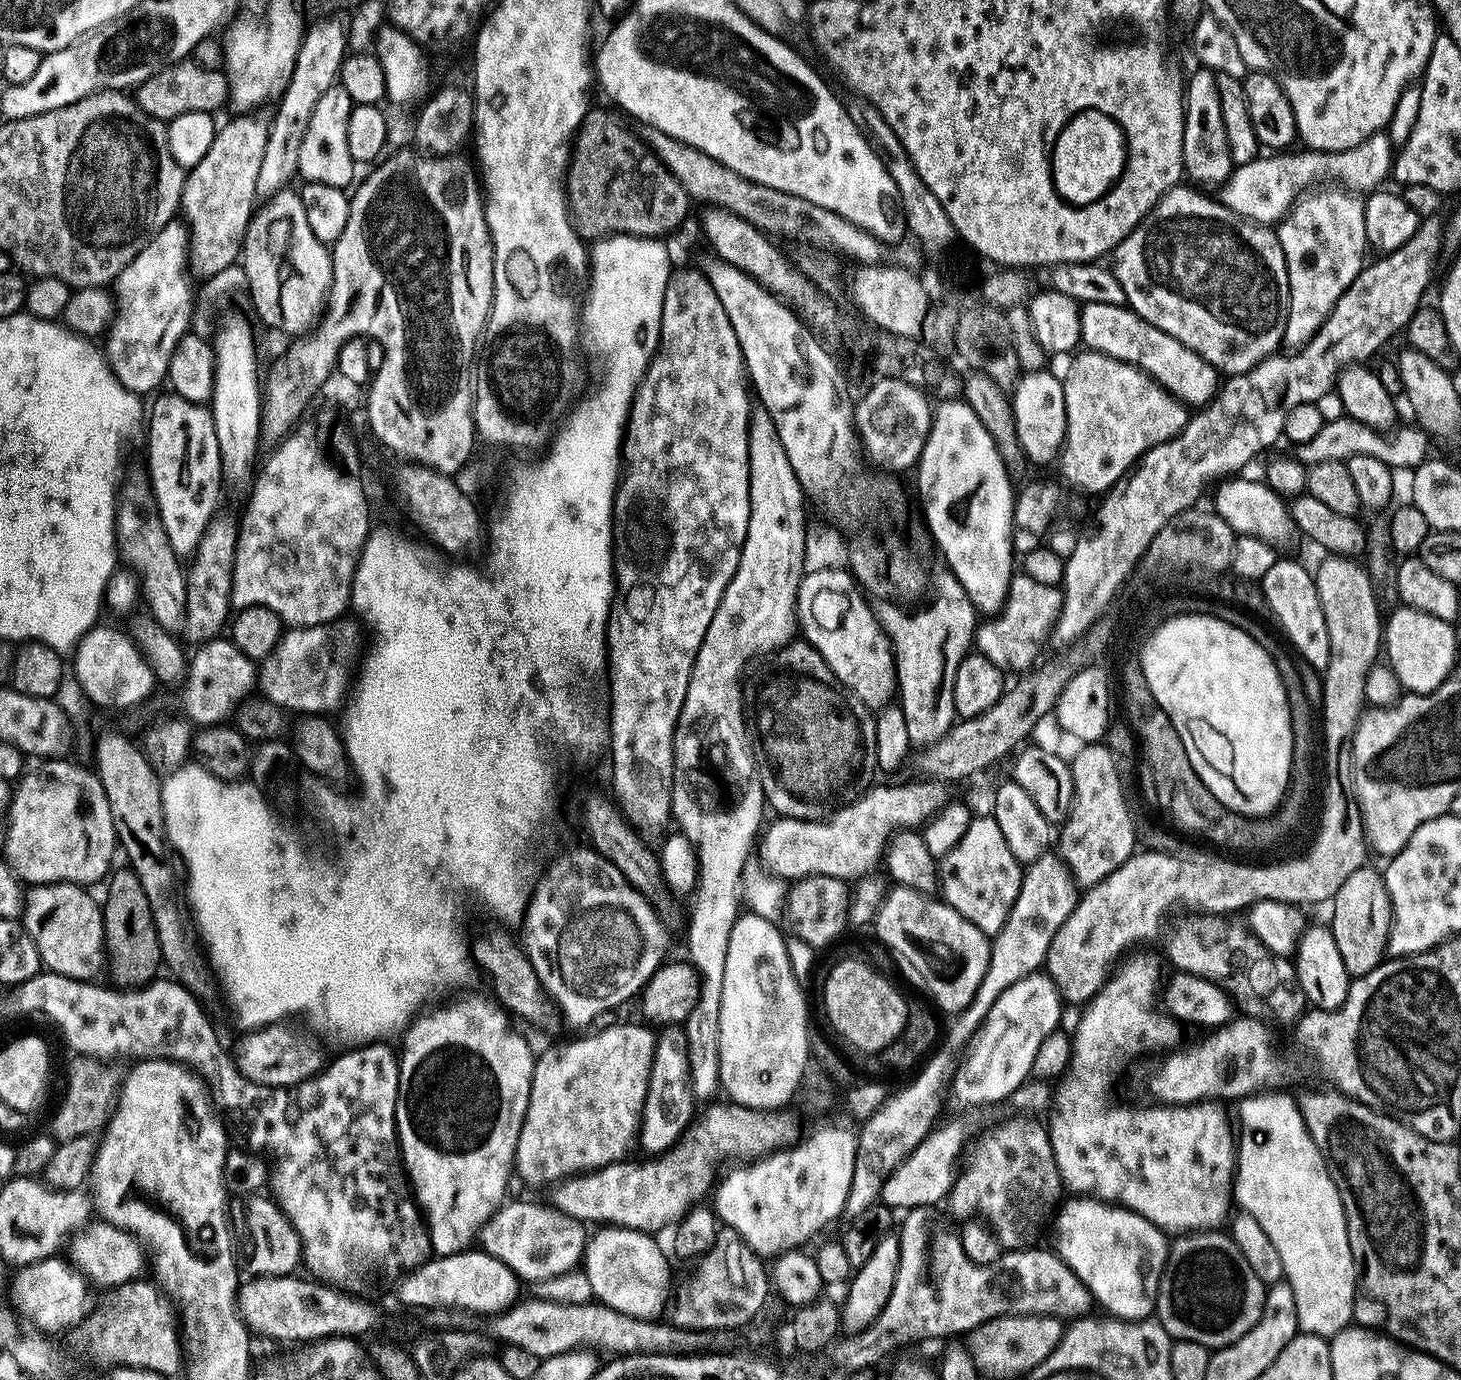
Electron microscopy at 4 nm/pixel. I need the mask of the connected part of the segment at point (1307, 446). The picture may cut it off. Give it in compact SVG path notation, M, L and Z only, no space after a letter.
M1340 414L1337 420L1325 419L1322 430L1318 430L1318 434L1310 438L1310 442L1295 445L1294 456L1301 464L1311 466L1318 462L1338 462L1339 460L1346 462L1358 454L1370 454L1372 458L1386 462L1393 470L1399 470L1399 468L1412 470L1417 464L1423 464L1429 455L1428 443L1430 440L1419 427L1411 427L1400 426L1391 434L1385 434L1383 431L1371 428L1366 422L1358 422L1358 418Z

